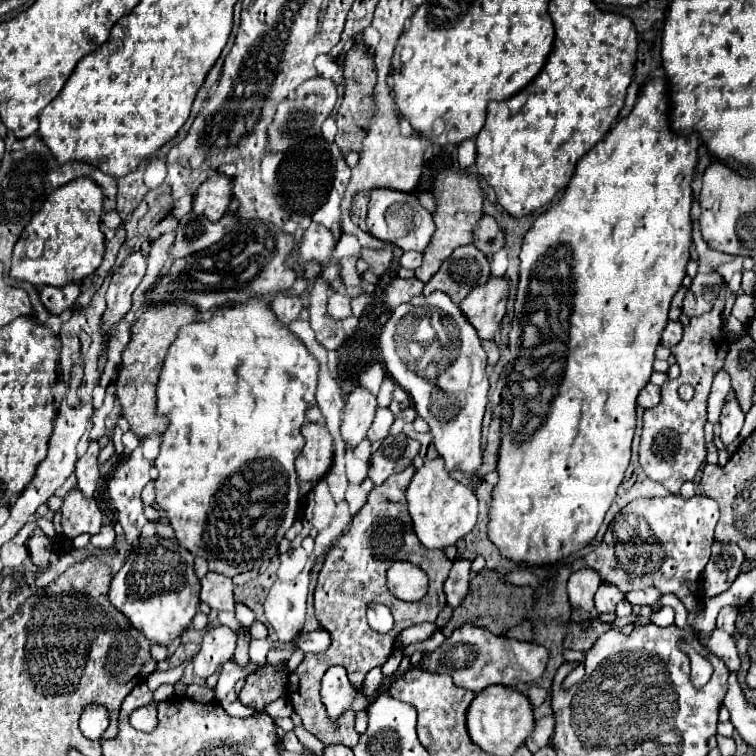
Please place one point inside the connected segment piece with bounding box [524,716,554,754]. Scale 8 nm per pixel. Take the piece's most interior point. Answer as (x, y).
(543, 729)

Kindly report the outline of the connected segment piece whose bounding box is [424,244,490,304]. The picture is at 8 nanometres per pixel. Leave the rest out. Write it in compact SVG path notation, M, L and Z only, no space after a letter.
M474 244L460 246L450 258L446 258L438 274L424 286L424 294L434 290L446 292L452 302L460 304L470 290L486 284L490 278L490 264L486 254L482 254Z

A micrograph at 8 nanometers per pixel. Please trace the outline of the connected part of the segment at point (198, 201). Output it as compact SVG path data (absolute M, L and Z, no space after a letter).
M212 174L196 192L192 212L208 218L210 222L220 220L232 202L232 180L224 174Z

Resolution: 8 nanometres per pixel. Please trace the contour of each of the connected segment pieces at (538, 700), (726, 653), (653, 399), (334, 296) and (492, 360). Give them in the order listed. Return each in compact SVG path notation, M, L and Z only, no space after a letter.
M531 685L529 688L528 698L533 707L540 706L546 699L547 692L538 685Z
M714 630L710 640L708 640L708 648L716 652L716 656L720 656L728 668L728 672L738 672L740 668L740 658L738 658L738 650L736 650L736 642L730 634L726 634L724 630Z
M646 384L638 396L638 404L648 410L648 408L654 408L656 404L660 402L660 386L654 386L654 384Z
M332 292L330 298L328 298L328 312L332 318L336 320L344 320L352 314L350 310L350 298L346 294L340 294L340 292Z
M482 340L482 348L484 348L486 354L488 354L488 364L494 366L494 364L498 362L498 358L500 358L500 350L498 350L496 342L494 342L494 340Z

